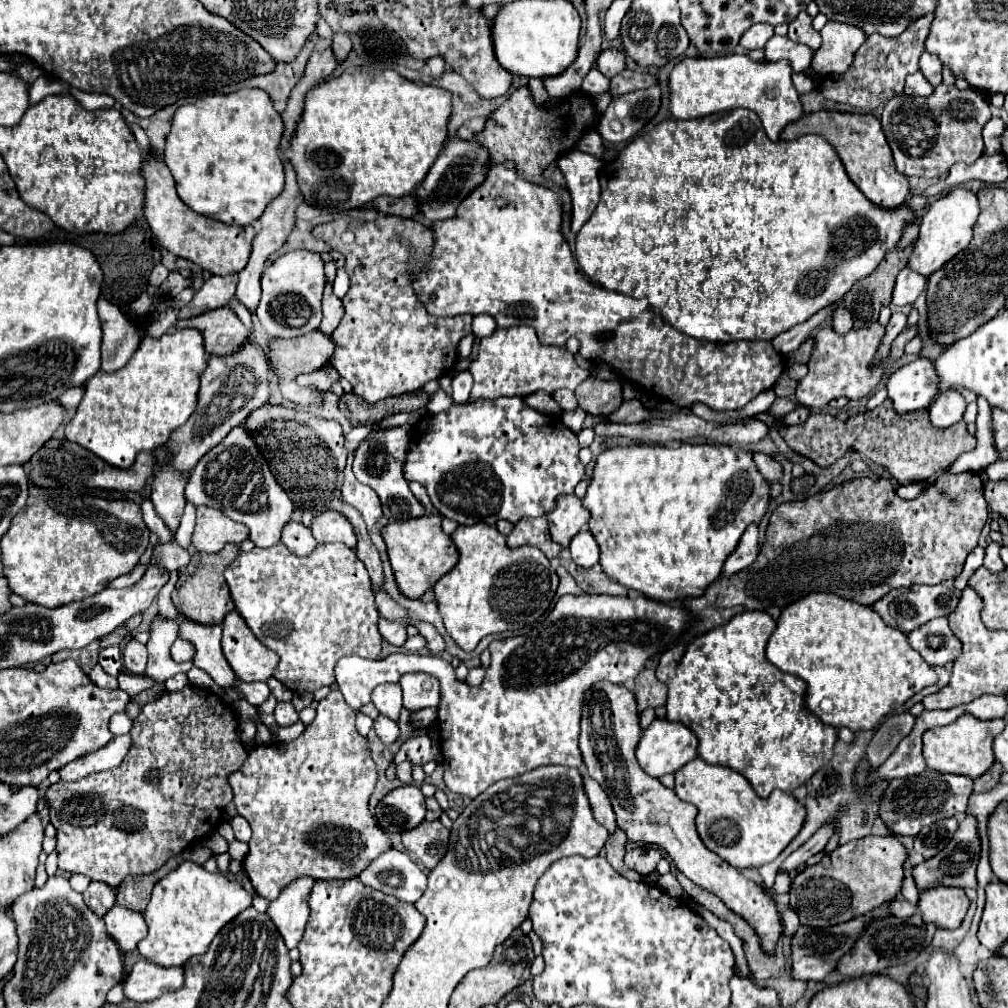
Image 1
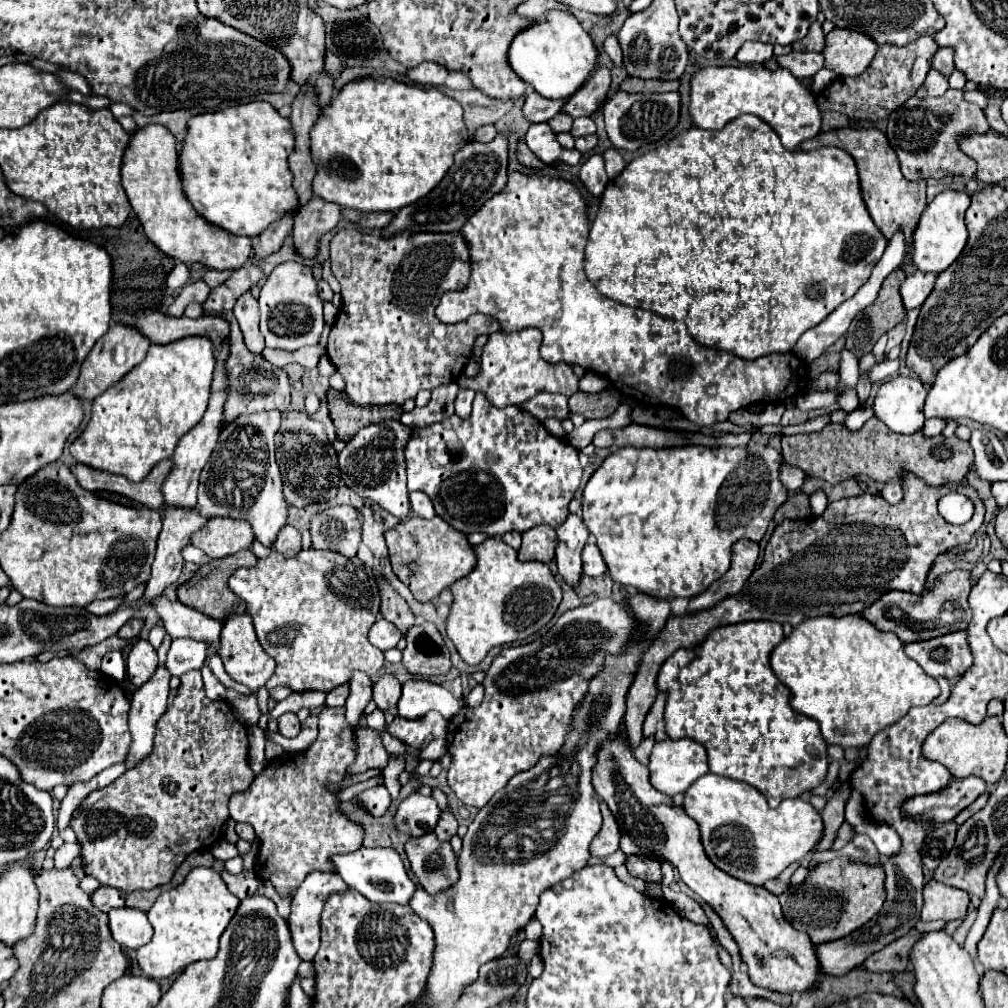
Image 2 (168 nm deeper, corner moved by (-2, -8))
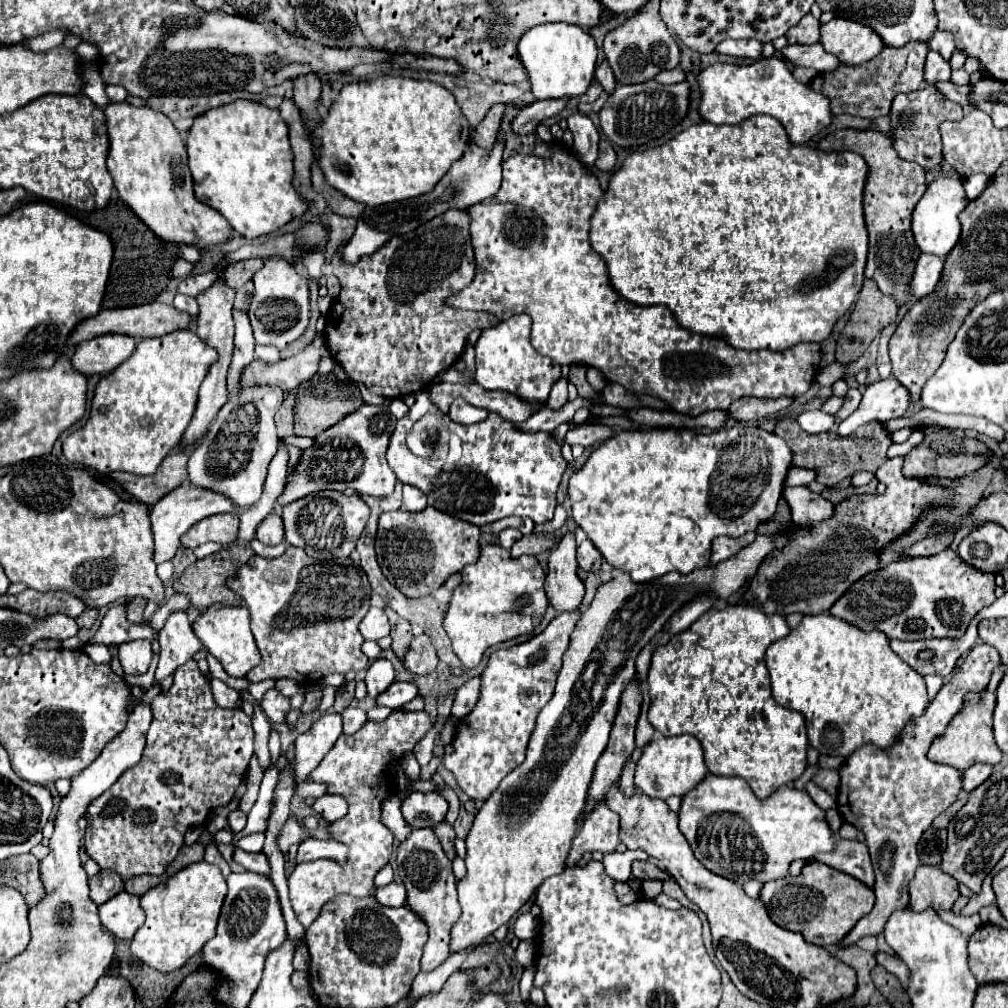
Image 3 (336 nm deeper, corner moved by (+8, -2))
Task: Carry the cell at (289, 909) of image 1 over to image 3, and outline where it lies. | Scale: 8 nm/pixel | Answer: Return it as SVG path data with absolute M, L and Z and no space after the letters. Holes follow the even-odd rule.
M393 711L381 723L367 721L357 733L341 735L329 755L325 755L323 761L311 771L311 779L315 783L325 783L327 793L341 795L349 803L347 815L329 823L329 837L345 843L349 847L349 855L345 865L333 863L331 859L317 859L299 863L291 873L291 905L305 929L319 917L323 905L329 903L329 899L337 895L367 897L373 893L373 879L377 875L377 869L389 863L393 847L393 833L381 823L383 801L389 795L397 793L391 765L397 763L405 753L413 751L413 747L425 737L431 727L433 721L425 711Z

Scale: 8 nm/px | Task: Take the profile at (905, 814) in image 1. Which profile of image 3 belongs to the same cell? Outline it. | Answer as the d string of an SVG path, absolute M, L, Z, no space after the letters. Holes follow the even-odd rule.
M975 763L963 773L963 791L971 793L975 787L987 781L987 777L993 773L993 765L987 763Z

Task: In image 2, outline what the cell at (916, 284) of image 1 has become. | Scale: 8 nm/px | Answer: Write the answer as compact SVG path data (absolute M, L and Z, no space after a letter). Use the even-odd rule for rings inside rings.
M915 271L913 275L909 275L903 285L901 285L901 297L903 297L903 305L905 309L915 309L921 307L923 301L929 297L929 293L933 291L933 283L935 283L937 275L935 273L921 273Z

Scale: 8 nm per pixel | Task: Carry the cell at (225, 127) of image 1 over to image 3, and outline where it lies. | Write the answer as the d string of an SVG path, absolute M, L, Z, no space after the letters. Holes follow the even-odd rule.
M243 99L209 109L195 119L187 135L187 155L195 181L195 197L201 203L217 209L245 239L257 239L261 235L273 233L289 221L303 217L309 209L309 201L303 199L293 185L293 151L289 145L289 127L279 117L279 109L269 109L261 103Z

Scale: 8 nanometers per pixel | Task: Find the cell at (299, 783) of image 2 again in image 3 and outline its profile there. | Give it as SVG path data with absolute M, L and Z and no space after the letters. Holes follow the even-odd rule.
M293 817L287 819L281 835L279 835L279 847L281 851L287 851L289 845L293 843L303 843L307 839L307 831L303 829L303 825L299 821L295 821Z

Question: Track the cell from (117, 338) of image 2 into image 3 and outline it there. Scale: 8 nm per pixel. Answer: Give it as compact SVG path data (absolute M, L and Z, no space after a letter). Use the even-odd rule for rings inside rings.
M107 333L95 339L83 341L75 347L71 357L73 367L85 375L109 373L121 365L135 351L135 339L131 335Z

